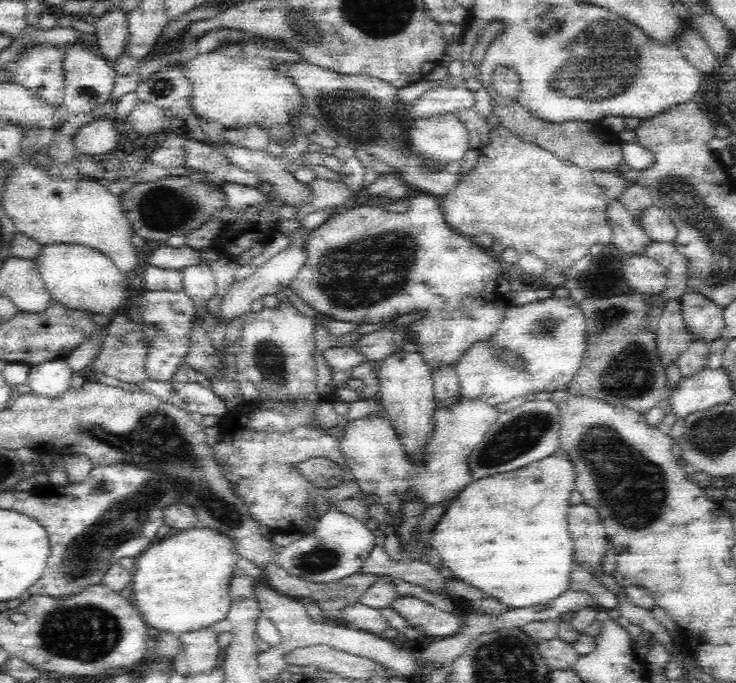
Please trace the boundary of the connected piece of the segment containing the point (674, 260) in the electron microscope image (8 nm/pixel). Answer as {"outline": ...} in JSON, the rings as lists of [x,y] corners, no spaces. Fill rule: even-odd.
{"outline":[[[651,241],[646,246],[645,255],[659,262],[667,272],[666,288],[658,294],[658,298],[664,302],[679,299],[688,290],[688,259],[672,242]]]}

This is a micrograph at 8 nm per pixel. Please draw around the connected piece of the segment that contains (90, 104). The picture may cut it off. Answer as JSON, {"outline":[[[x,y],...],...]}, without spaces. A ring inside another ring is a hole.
{"outline":[[[77,40],[63,48],[62,65],[64,65],[64,96],[61,112],[64,116],[68,114],[80,114],[91,112],[93,119],[104,119],[100,107],[106,102],[110,102],[109,96],[114,88],[116,72],[102,57],[98,57],[90,47],[84,44],[79,44]]]}

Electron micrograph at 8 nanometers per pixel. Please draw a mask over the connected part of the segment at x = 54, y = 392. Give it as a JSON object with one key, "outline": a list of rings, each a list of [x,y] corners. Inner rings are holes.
{"outline":[[[54,359],[31,367],[27,385],[38,396],[58,398],[70,388],[72,373],[65,360]]]}

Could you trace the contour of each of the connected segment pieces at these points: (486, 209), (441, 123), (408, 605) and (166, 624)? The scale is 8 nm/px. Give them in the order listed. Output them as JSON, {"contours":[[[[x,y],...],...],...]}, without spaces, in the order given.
{"contours":[[[[491,121],[488,144],[478,150],[478,162],[474,169],[468,174],[462,175],[460,182],[456,185],[456,188],[440,199],[442,211],[444,211],[447,224],[449,224],[452,229],[476,241],[480,234],[490,234],[493,241],[496,240],[496,242],[498,242],[499,240],[504,249],[511,247],[516,250],[520,256],[522,256],[522,254],[526,254],[526,252],[534,252],[536,256],[540,256],[540,258],[544,260],[547,267],[557,268],[563,273],[569,268],[572,268],[572,266],[574,266],[580,258],[584,258],[584,256],[590,252],[590,247],[593,244],[607,245],[608,243],[611,243],[613,234],[607,215],[609,198],[606,194],[604,194],[602,187],[598,186],[598,183],[594,182],[594,179],[592,179],[592,173],[590,173],[589,170],[576,166],[571,162],[564,162],[559,158],[556,158],[555,154],[552,154],[549,150],[544,150],[544,148],[538,146],[537,144],[524,142],[520,137],[512,134],[512,131],[509,131],[506,127],[498,124],[496,121]]],[[[457,113],[412,121],[407,140],[414,154],[434,165],[459,162],[468,150],[468,130]]],[[[398,597],[389,607],[406,619],[409,630],[417,630],[431,638],[450,637],[461,627],[454,614],[444,612],[416,597]]],[[[207,526],[173,531],[136,558],[130,599],[148,627],[186,634],[226,619],[231,606],[229,586],[239,555],[232,539]]]]}

